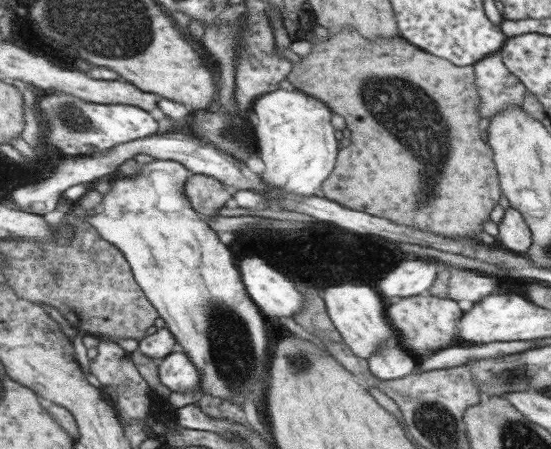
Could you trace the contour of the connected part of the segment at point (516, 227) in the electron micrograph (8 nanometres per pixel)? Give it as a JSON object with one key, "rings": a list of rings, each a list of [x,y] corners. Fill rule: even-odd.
{"rings":[[[508,207],[504,210],[502,219],[498,223],[496,241],[500,247],[516,254],[524,254],[530,247],[531,231],[516,209]]]}

